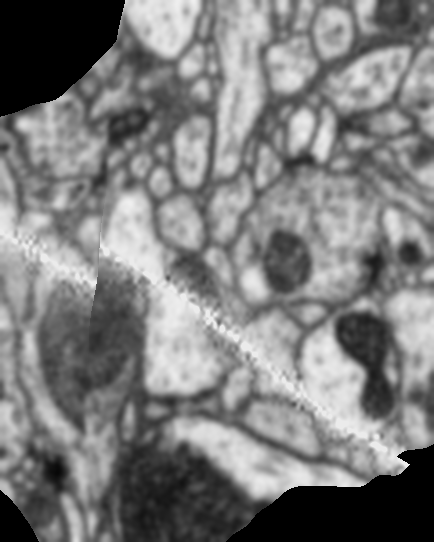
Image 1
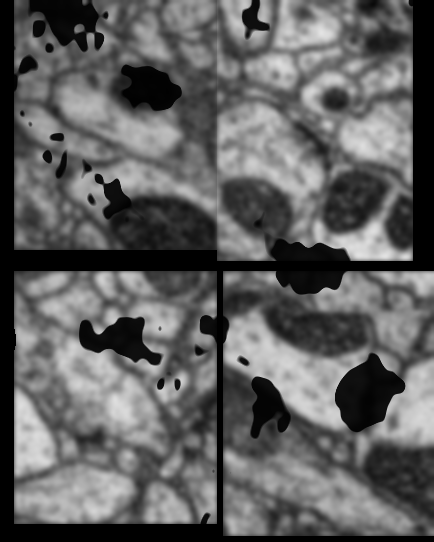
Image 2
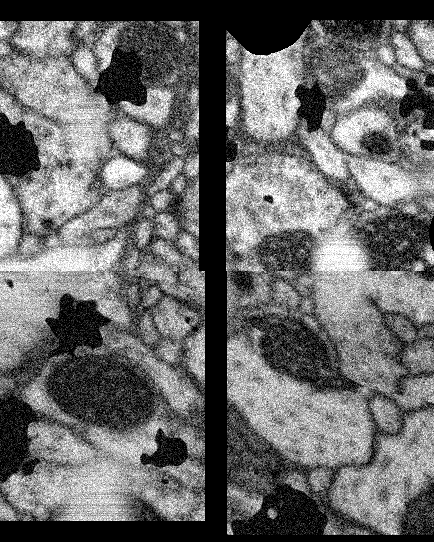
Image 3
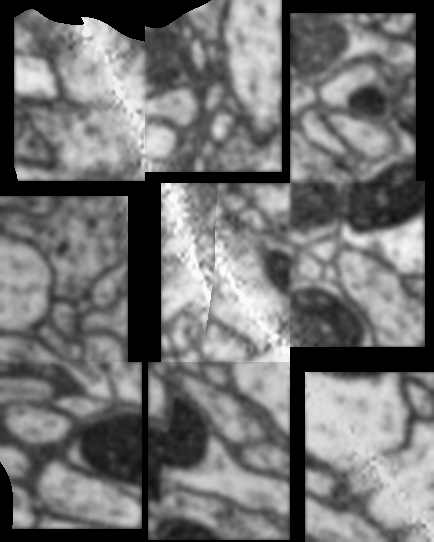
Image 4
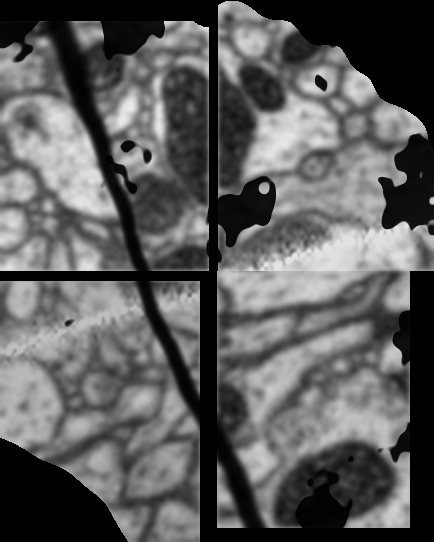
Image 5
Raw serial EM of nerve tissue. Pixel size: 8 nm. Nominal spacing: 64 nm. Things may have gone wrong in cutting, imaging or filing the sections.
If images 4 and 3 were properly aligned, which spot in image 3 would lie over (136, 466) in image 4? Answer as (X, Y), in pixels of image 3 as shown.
(100, 407)

